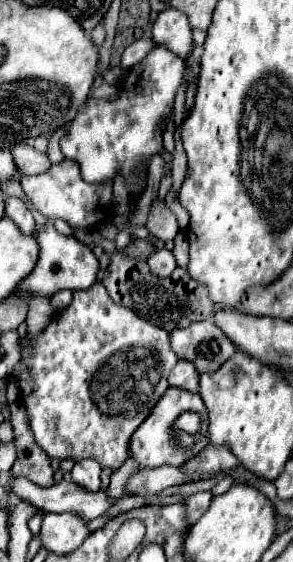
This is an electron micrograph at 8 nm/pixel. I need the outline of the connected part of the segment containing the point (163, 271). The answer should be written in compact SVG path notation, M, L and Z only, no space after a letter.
M158 249L150 259L148 259L148 267L152 271L152 275L156 277L170 277L172 271L176 269L176 261L172 251L168 249Z

